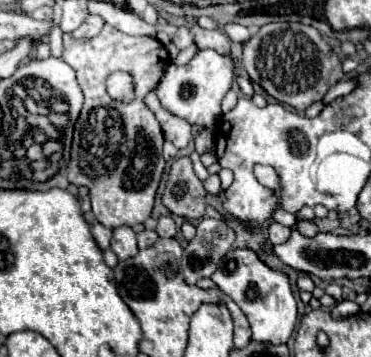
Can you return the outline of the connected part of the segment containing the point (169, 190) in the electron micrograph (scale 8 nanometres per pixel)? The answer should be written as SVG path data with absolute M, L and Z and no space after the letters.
M177 158L169 170L169 180L163 192L163 204L169 212L187 220L203 218L205 194L203 182L195 176L191 160Z

